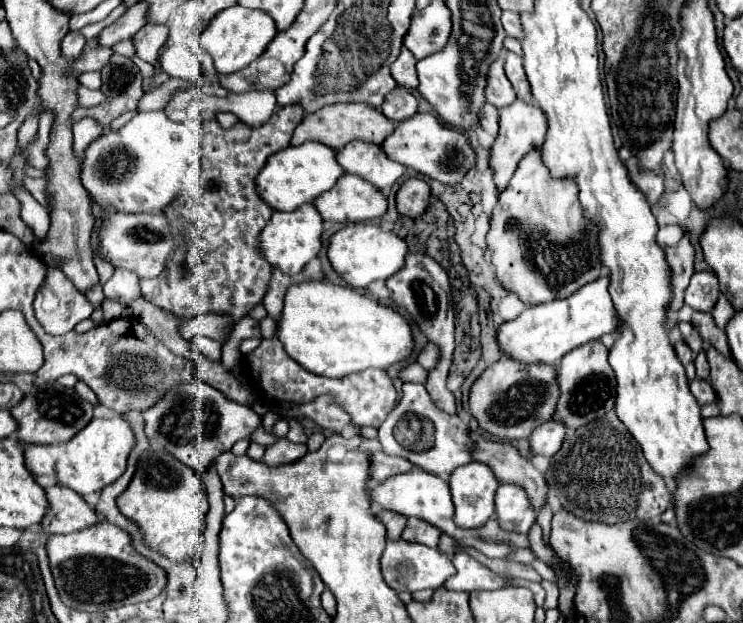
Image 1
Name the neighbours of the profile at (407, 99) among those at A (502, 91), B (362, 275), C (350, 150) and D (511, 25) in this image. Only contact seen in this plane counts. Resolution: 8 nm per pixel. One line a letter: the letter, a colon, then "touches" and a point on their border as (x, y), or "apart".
A: apart
B: apart
C: apart
D: apart

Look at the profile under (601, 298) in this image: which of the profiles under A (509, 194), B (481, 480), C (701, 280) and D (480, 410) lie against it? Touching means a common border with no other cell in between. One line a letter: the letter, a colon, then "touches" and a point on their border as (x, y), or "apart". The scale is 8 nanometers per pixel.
A: touches (567, 296)
B: apart
C: apart
D: touches (528, 364)

